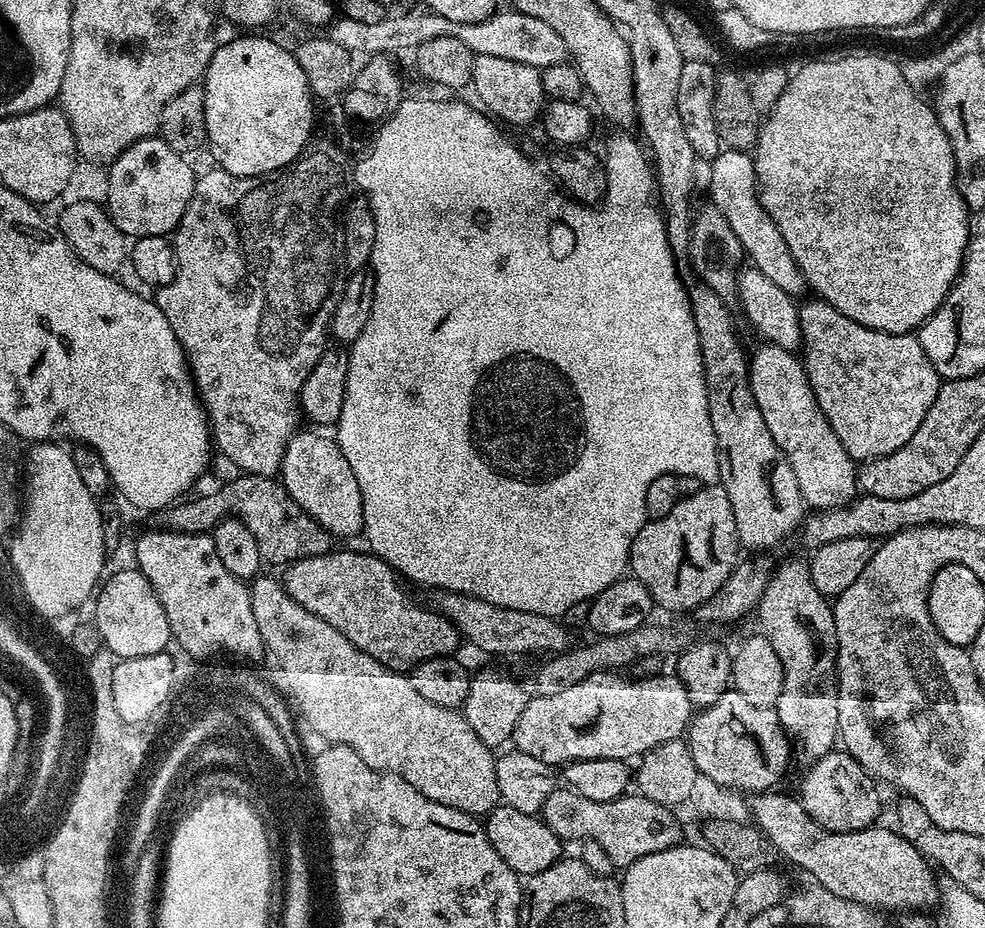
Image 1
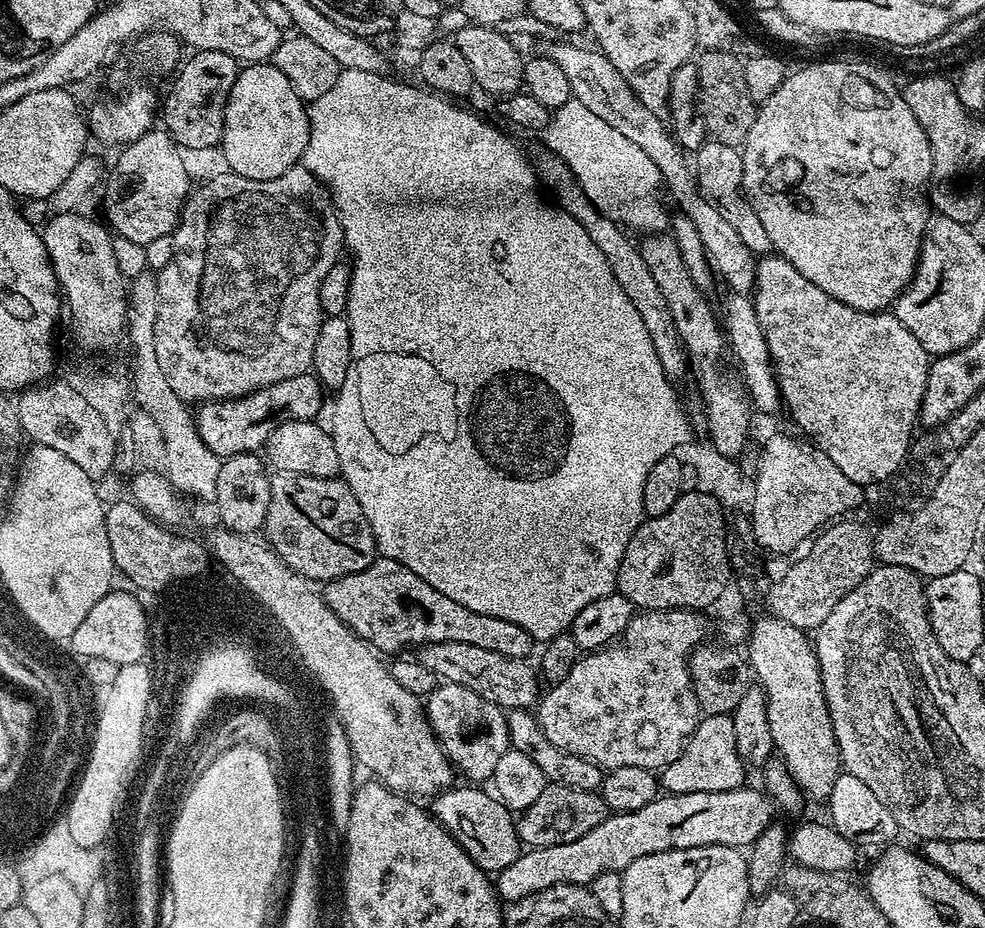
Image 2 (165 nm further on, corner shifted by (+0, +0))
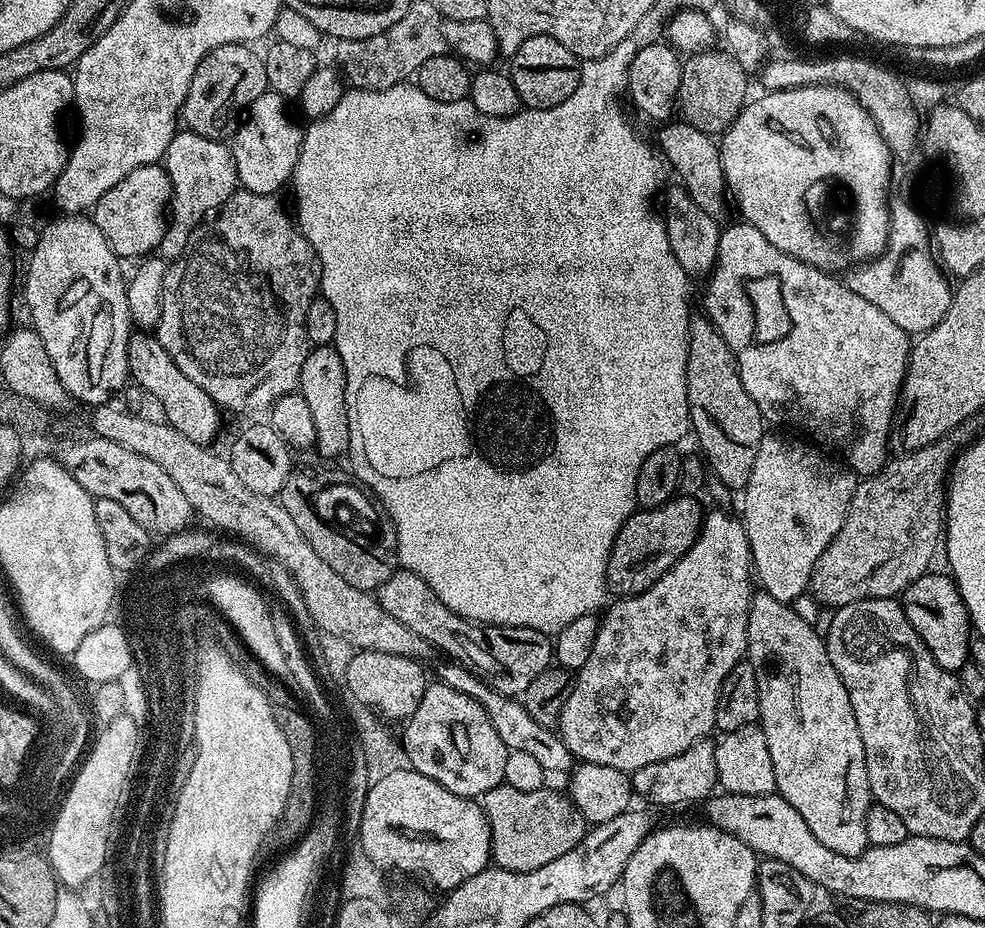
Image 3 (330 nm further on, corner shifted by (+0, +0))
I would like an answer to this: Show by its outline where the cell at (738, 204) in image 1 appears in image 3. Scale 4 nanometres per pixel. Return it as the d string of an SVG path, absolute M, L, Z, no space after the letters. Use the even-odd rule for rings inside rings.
M668 122L661 128L664 129L660 132L658 148L667 167L671 171L672 168L676 171L676 176L680 179L677 181L690 194L690 198L694 198L694 202L698 202L699 208L706 210L706 214L711 216L723 217L724 196L726 200L729 190L722 170L719 143L709 133L683 122Z

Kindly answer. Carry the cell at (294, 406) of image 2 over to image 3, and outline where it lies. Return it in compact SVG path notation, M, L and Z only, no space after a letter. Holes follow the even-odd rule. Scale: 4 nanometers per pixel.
M136 330L129 335L126 362L131 383L160 403L160 408L164 411L162 416L167 424L174 426L178 434L186 434L190 442L205 446L213 443L211 440L220 432L221 409L208 397L206 390L198 386L198 382L190 382L190 378L186 378L186 374L182 374L182 370L174 366L170 354L166 354L162 342L158 342L151 331Z

